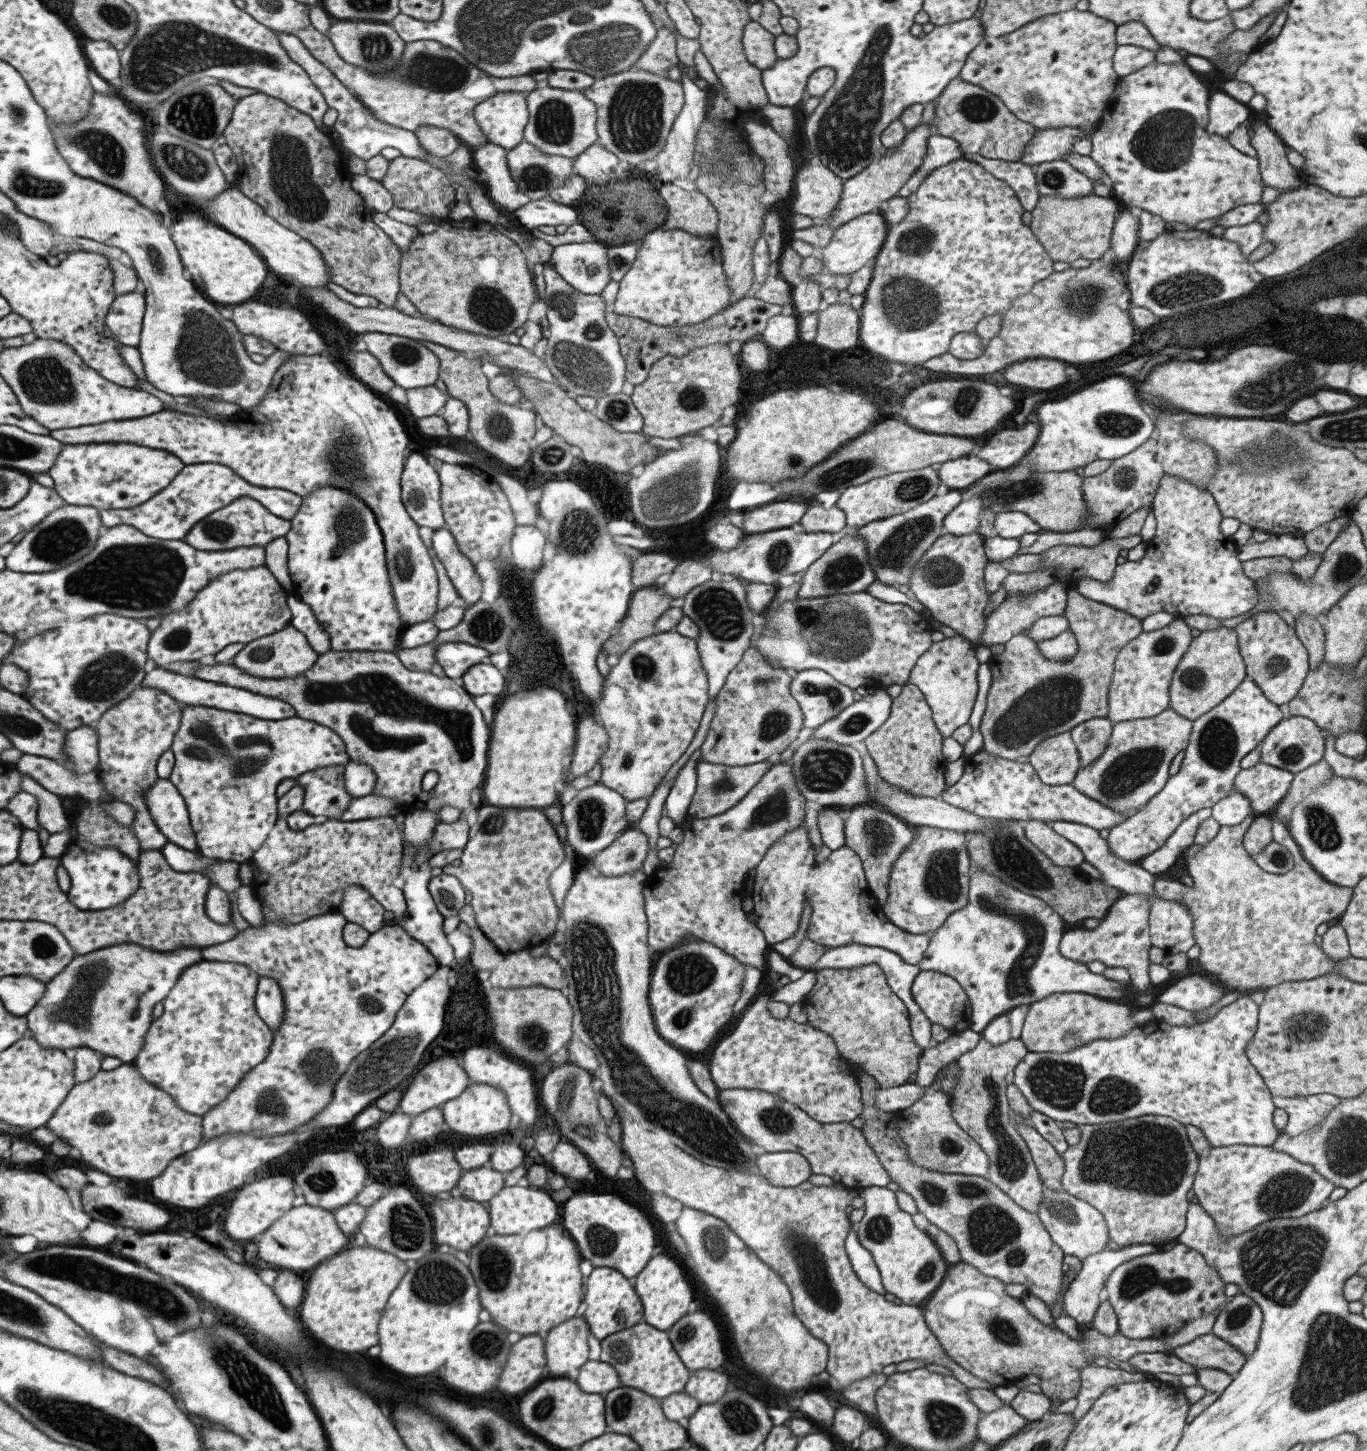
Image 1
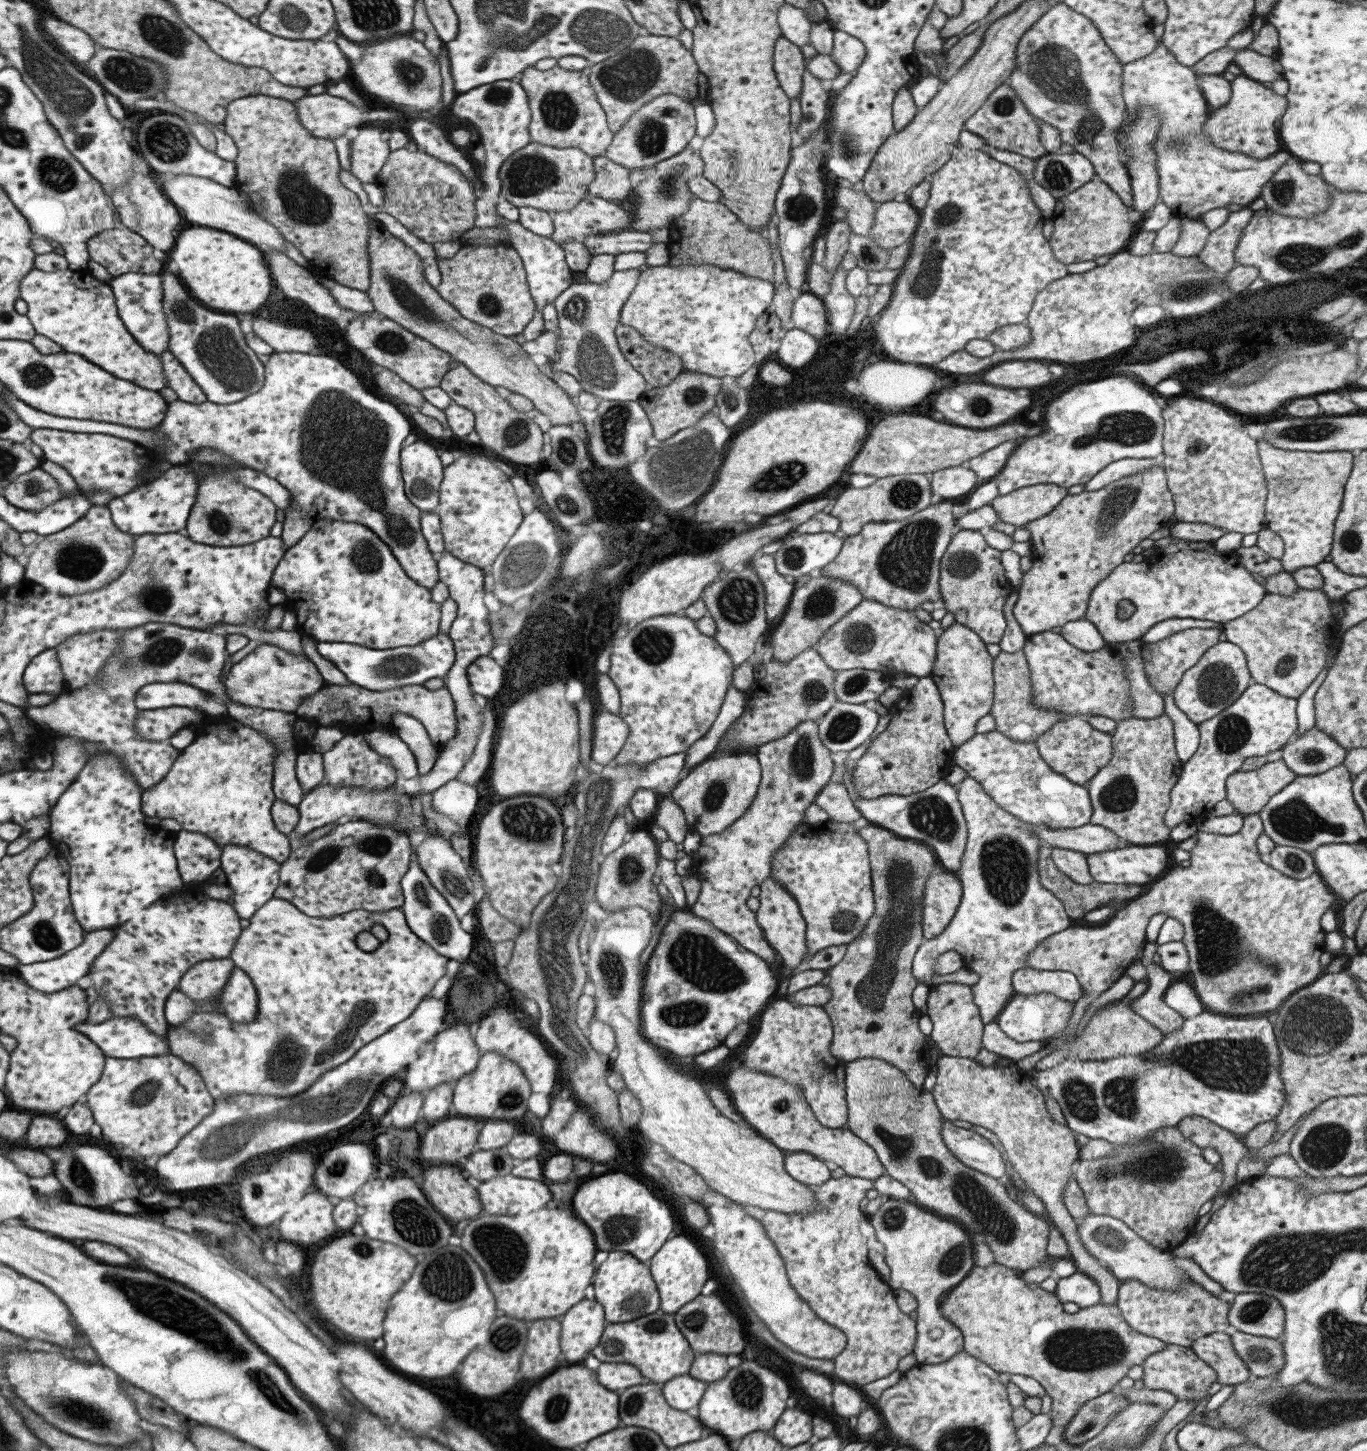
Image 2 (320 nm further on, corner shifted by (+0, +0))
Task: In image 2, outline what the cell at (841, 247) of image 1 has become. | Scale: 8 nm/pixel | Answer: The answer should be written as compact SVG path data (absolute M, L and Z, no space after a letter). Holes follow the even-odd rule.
M907 199L901 202L883 201L876 205L873 226L867 236L873 239L877 246L890 250L911 240L918 219L919 212Z

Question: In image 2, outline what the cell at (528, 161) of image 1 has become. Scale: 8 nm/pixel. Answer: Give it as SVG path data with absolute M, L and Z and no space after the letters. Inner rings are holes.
M531 141L501 164L498 172L501 181L499 197L516 207L528 206L548 213L571 210L588 192L594 174L592 157L581 149L551 148Z

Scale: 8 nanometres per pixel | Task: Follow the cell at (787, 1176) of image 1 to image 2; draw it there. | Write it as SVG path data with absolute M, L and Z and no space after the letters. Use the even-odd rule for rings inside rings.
M803 1151L785 1153L784 1167L789 1176L806 1186L819 1186L831 1176L822 1160L817 1160L813 1155Z

